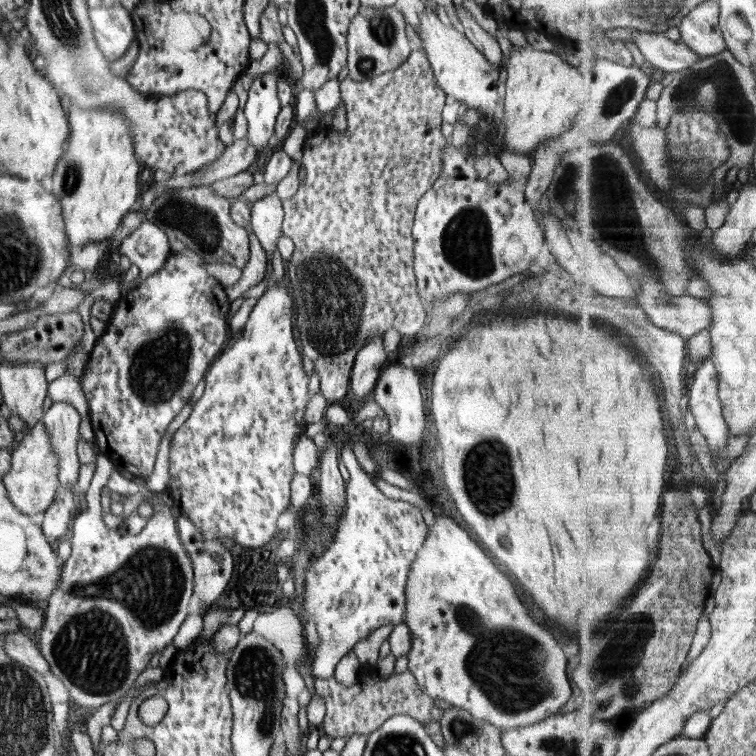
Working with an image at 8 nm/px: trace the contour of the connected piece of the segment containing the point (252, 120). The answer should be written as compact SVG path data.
M272 70L256 78L248 90L244 114L248 122L246 138L256 150L264 150L275 134L275 122L282 106L277 95L281 70Z

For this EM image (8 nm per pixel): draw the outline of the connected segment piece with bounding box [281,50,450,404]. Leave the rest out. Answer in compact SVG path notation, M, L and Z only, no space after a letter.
M412 50L405 62L394 71L387 71L376 75L366 81L352 80L345 77L340 81L342 101L346 108L348 125L343 132L334 131L332 127L316 128L312 133L307 133L307 139L303 145L302 168L304 168L304 179L299 184L298 191L290 200L281 202L284 208L284 221L282 221L282 233L294 242L294 253L290 260L284 263L285 278L290 289L290 296L296 306L296 324L300 332L302 342L302 356L308 356L314 362L314 370L318 373L320 381L320 393L329 404L344 399L347 391L350 390L350 375L353 362L358 351L366 346L368 338L374 338L383 334L390 328L398 330L401 336L414 335L424 328L426 306L423 304L417 289L416 277L414 274L414 238L410 234L416 206L426 191L434 185L434 181L440 175L442 169L442 151L446 145L450 145L448 138L444 137L440 126L442 125L442 108L444 108L446 94L434 78L427 58L422 51Z

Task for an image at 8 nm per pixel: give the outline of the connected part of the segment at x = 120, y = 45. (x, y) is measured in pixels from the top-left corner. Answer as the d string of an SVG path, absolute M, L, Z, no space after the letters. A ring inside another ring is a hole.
M122 5L89 9L90 25L96 46L110 62L125 55L135 40L135 26L132 16Z

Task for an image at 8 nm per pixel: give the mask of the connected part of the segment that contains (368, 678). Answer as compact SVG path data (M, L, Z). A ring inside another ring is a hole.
M362 666L356 681L351 686L343 686L333 677L328 679L314 678L314 690L304 688L298 695L297 701L301 706L307 706L314 696L322 696L326 704L326 715L320 724L323 734L335 739L352 735L364 736L374 732L386 719L394 715L406 715L418 720L422 725L428 722L439 722L445 711L434 705L434 699L422 692L418 687L415 676L406 669L400 674L393 672L388 678L383 678L376 667Z

